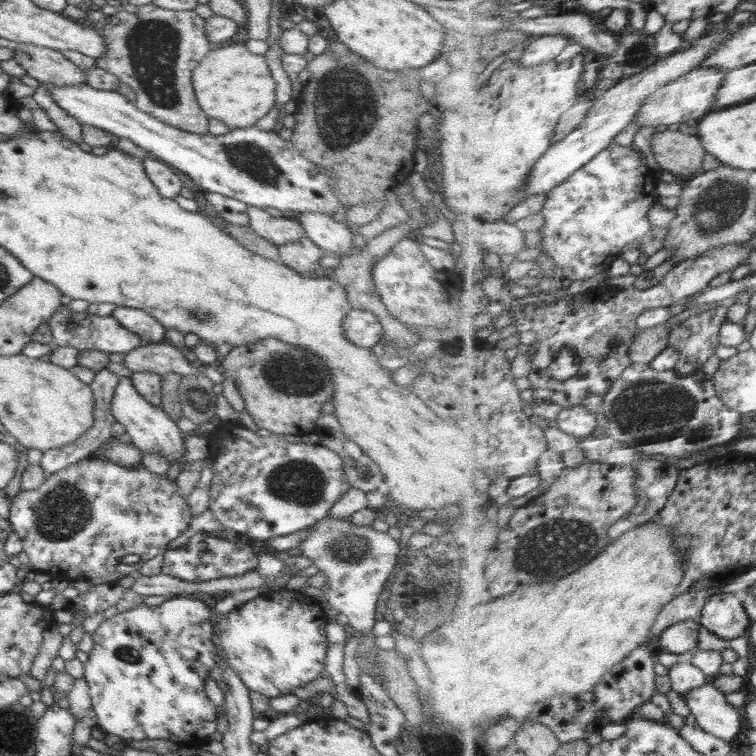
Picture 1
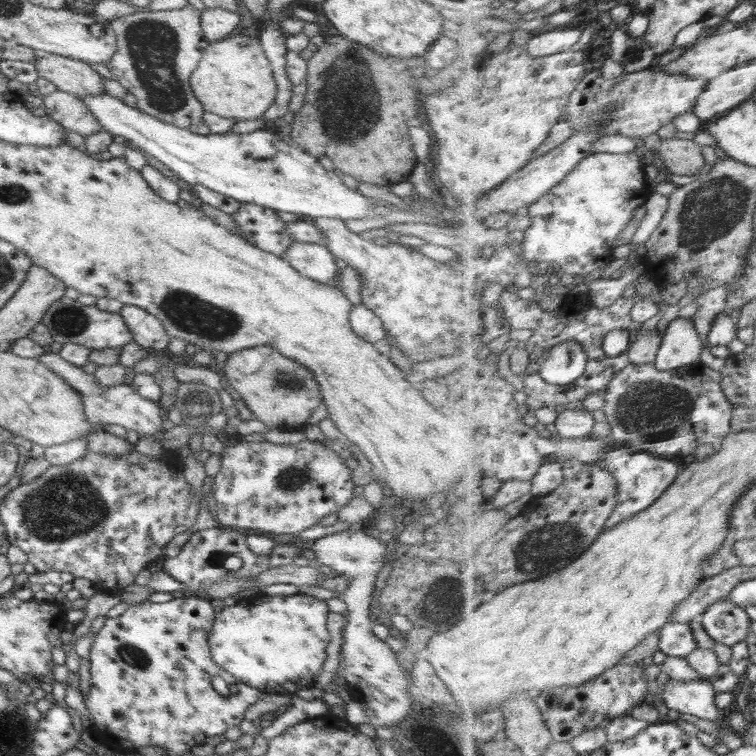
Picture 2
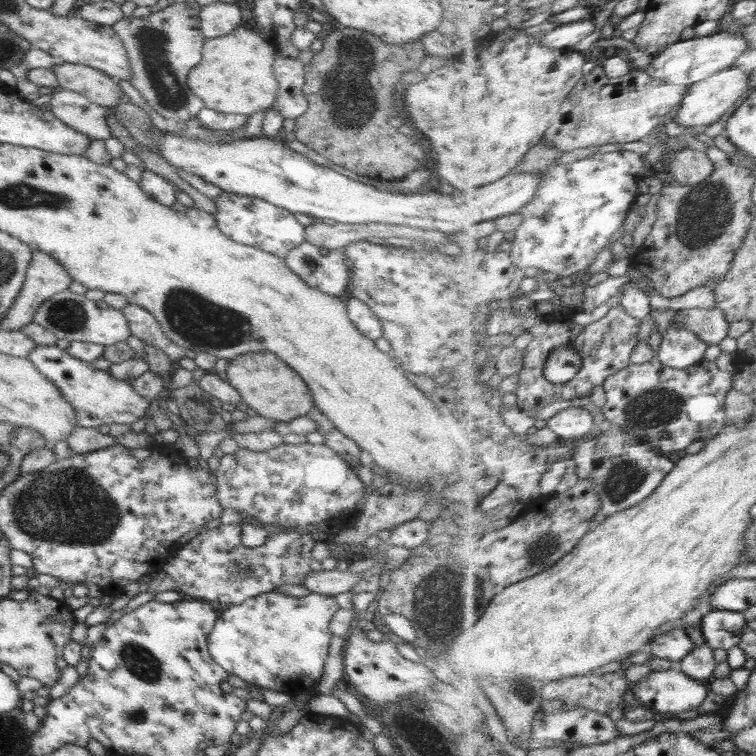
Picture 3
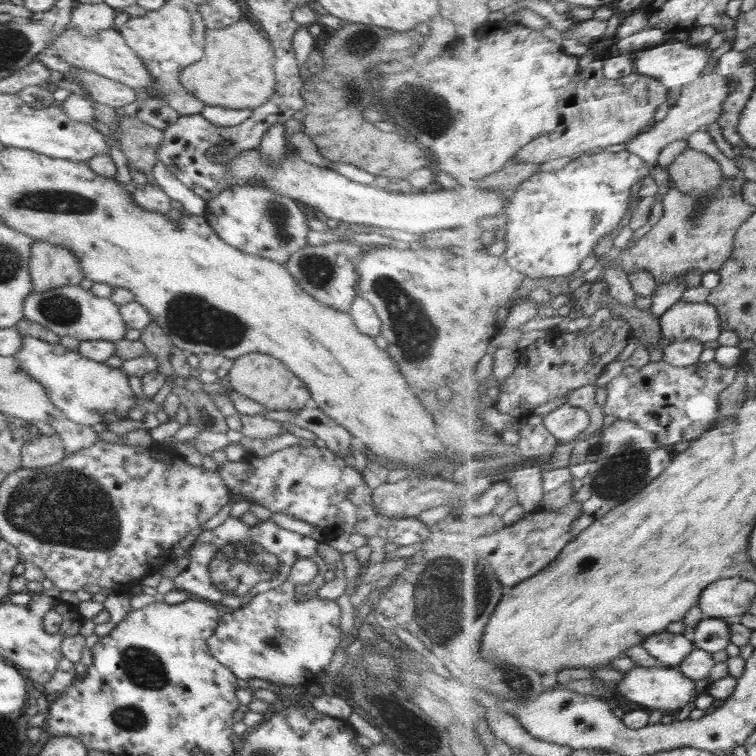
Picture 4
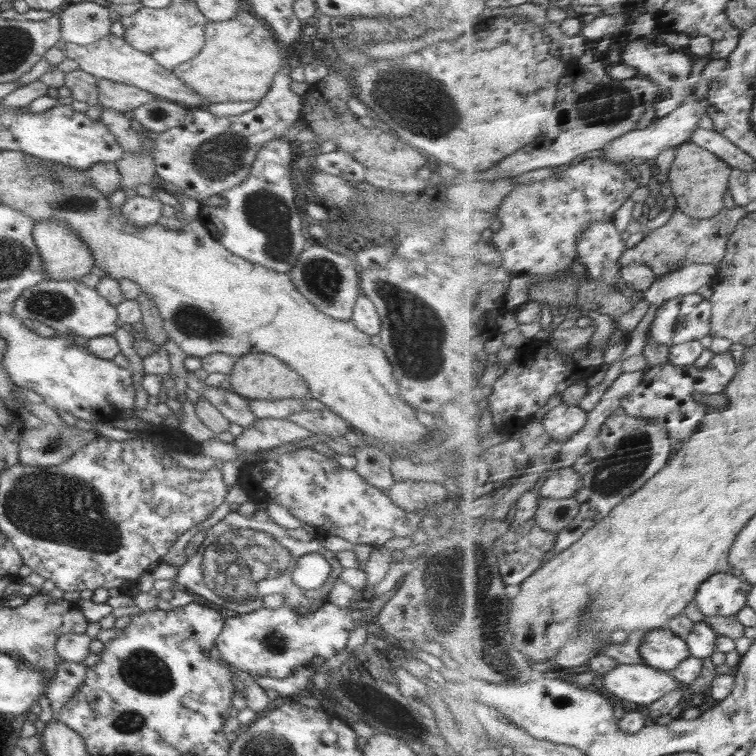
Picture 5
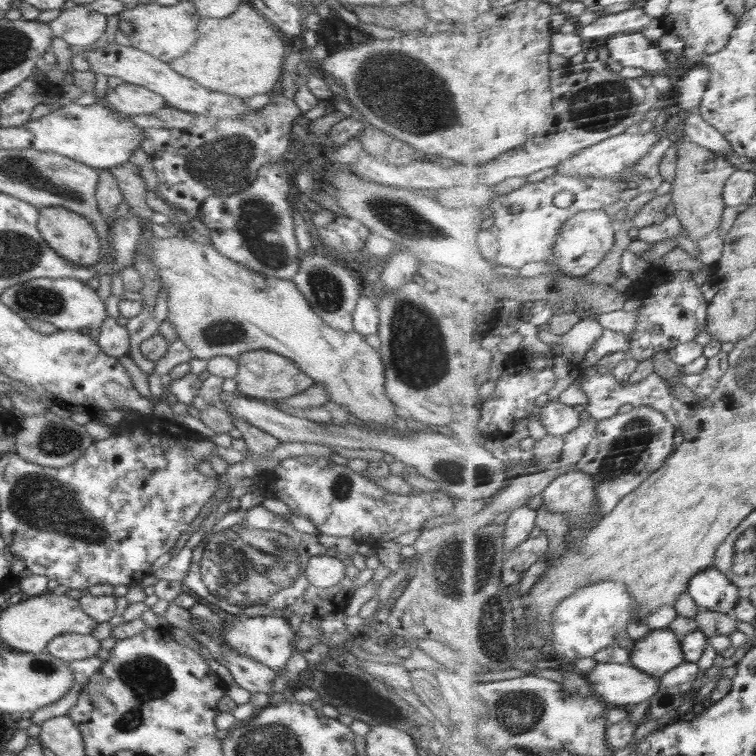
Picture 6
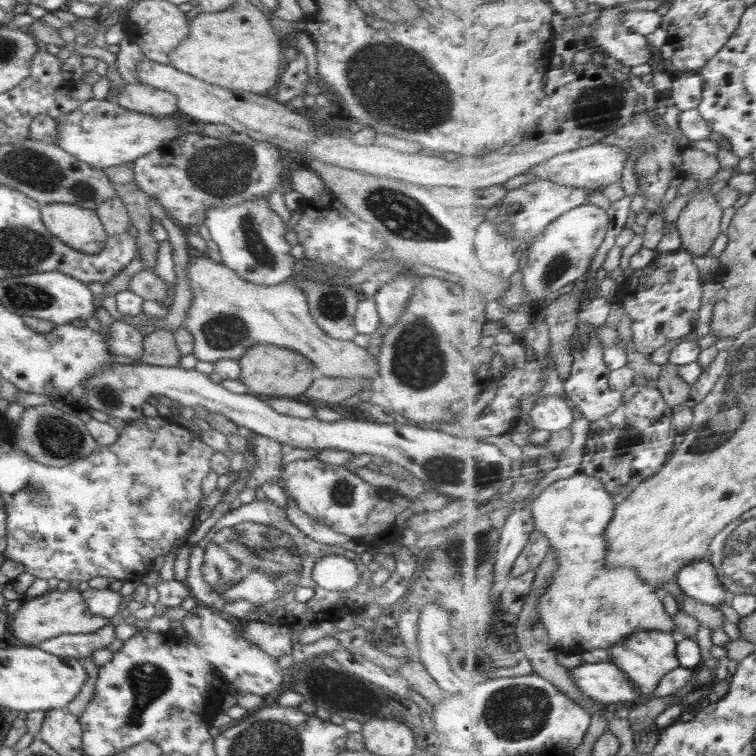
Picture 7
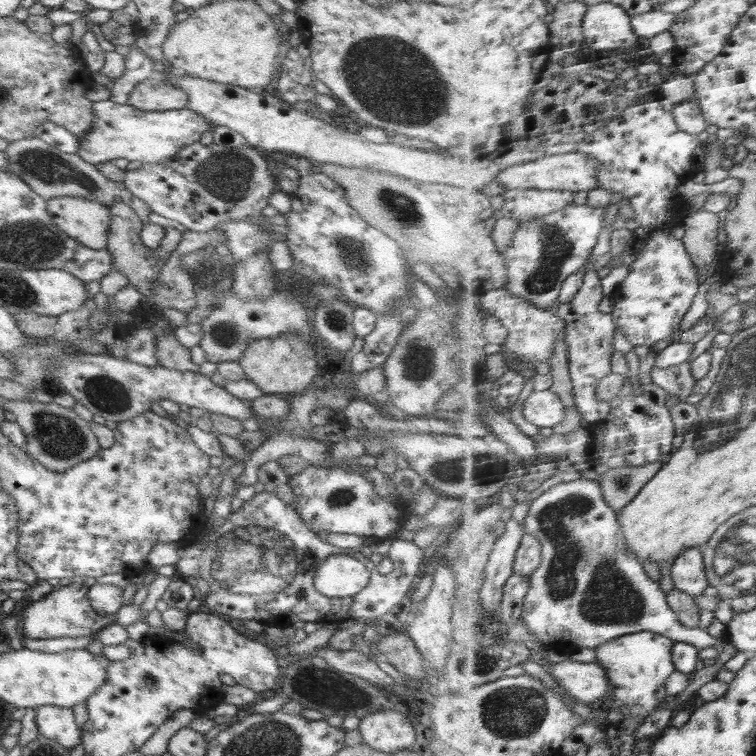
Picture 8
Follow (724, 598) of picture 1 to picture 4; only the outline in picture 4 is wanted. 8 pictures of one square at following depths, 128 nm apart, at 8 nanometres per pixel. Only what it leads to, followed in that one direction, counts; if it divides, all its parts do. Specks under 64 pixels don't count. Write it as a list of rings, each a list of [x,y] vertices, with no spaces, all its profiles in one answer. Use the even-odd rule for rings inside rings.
[[[725,618],[702,619],[694,629],[694,640],[700,649],[712,653],[727,650],[732,644],[732,625]]]

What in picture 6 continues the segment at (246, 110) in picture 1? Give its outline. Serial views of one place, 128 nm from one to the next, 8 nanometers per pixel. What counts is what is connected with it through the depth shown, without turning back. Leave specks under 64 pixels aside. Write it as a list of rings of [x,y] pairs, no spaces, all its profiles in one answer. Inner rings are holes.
[[[240,3],[236,12],[226,18],[201,17],[197,26],[197,44],[181,58],[168,62],[178,74],[198,82],[214,92],[248,98],[256,94],[270,94],[279,88],[283,74],[284,40],[270,21],[252,5]]]

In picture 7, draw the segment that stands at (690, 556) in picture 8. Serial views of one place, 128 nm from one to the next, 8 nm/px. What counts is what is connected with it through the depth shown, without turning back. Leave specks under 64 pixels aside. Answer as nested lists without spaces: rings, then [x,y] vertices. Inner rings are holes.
[[[698,558],[678,572],[679,586],[687,596],[718,606],[726,602],[724,578],[709,558]]]

